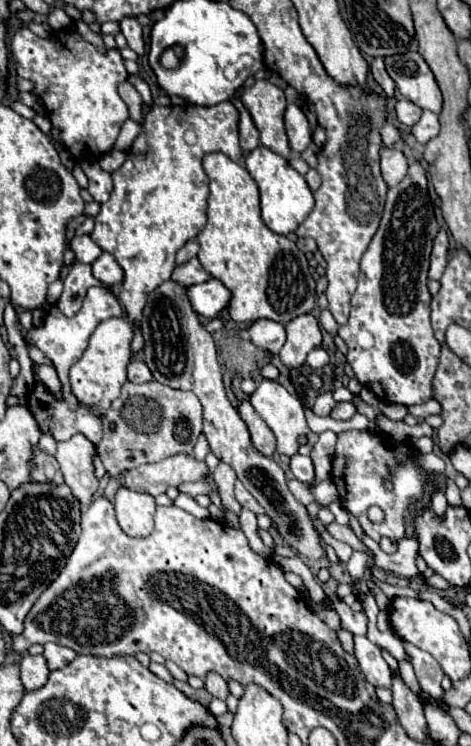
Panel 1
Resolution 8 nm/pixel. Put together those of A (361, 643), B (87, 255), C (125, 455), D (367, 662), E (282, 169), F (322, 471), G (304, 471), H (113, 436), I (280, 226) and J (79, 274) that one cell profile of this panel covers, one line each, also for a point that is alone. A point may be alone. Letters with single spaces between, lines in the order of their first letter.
A D
B
C H
E I
F
G
J

